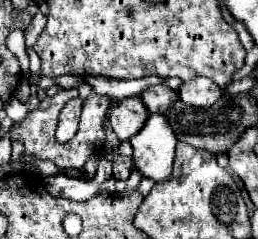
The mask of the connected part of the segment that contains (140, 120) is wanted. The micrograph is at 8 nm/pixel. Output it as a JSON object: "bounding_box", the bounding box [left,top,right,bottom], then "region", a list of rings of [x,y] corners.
{"bounding_box":[110,97,148,141],"region":[[[140,97],[122,99],[110,113],[110,123],[120,141],[132,139],[148,119],[148,111]]]}

